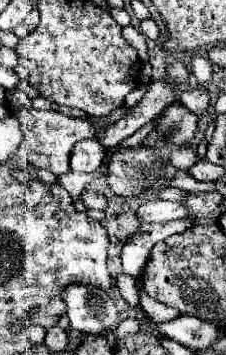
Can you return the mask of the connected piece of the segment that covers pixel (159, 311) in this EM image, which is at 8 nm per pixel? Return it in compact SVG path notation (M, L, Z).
M137 280L137 292L139 292L139 300L141 300L141 308L151 316L153 322L169 322L175 320L179 316L179 312L167 304L161 304L149 296L145 296L145 288L141 288L141 282Z

